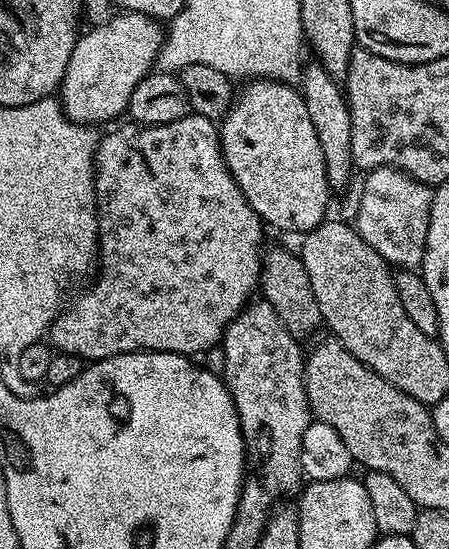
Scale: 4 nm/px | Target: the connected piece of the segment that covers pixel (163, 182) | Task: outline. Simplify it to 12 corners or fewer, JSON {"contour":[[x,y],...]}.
{"contour":[[194,112],[99,138],[59,352],[207,354],[266,226]]}

